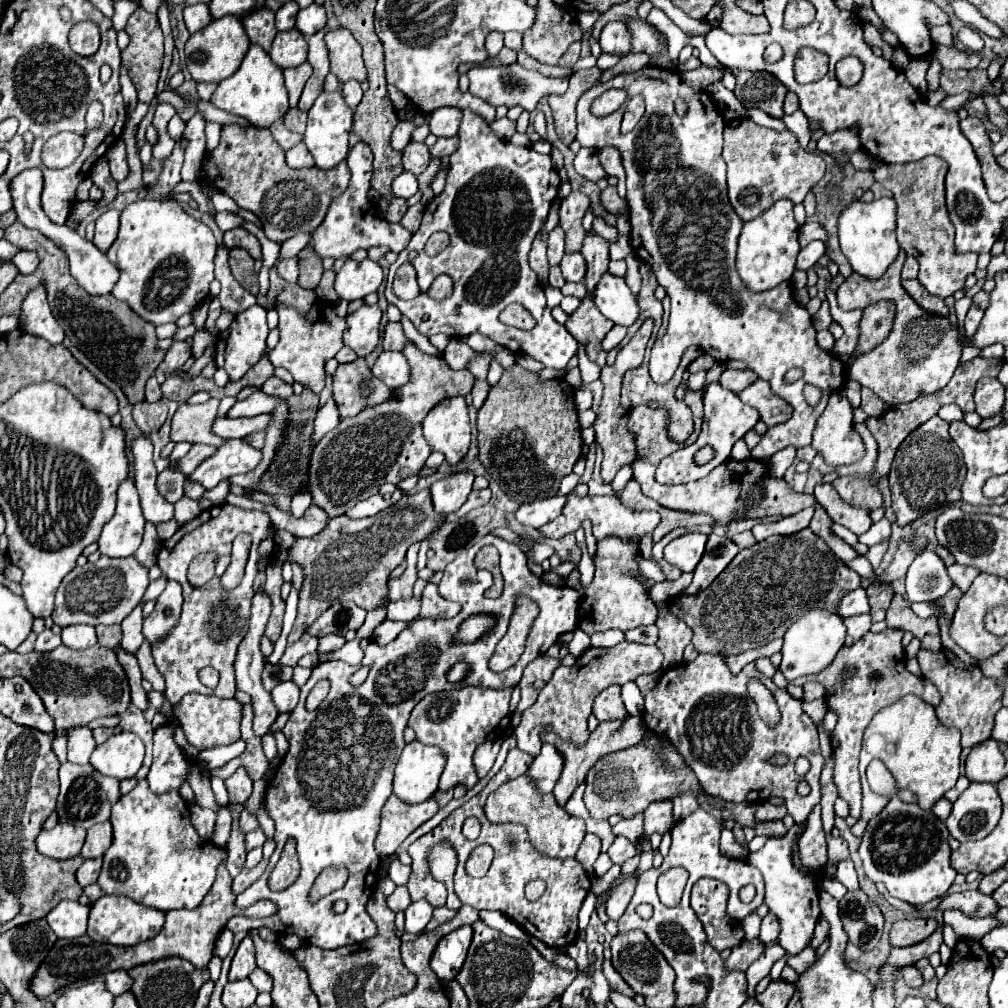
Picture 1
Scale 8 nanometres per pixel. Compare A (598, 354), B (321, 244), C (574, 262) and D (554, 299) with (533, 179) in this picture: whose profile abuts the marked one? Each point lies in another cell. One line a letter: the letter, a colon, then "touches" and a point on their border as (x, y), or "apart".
A: touches (571, 333)
B: touches (407, 245)
C: apart
D: touches (545, 298)

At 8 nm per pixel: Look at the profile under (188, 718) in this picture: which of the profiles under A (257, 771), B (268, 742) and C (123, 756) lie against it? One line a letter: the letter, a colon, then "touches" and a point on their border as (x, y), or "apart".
A: touches (241, 721)
B: apart
C: apart

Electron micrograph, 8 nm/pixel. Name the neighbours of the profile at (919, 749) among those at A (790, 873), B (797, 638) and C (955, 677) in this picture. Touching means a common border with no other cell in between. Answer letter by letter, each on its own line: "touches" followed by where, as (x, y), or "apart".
A: apart
B: apart
C: touches (943, 723)

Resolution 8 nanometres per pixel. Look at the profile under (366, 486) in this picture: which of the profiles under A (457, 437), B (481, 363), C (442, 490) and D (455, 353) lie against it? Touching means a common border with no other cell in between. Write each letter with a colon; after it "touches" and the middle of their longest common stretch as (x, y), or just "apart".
A: touches (427, 414)
B: touches (472, 373)
C: apart
D: touches (452, 367)

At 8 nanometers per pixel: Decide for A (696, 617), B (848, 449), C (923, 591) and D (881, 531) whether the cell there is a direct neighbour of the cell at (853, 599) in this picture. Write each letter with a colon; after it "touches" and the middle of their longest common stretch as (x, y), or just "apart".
A: touches (843, 597)
B: apart
C: apart
D: apart

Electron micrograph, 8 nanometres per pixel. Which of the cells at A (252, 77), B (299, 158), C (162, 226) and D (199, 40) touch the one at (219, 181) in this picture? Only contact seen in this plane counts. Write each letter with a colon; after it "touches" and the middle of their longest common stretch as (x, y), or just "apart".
A: touches (259, 128)
B: touches (294, 167)
C: apart
D: apart

